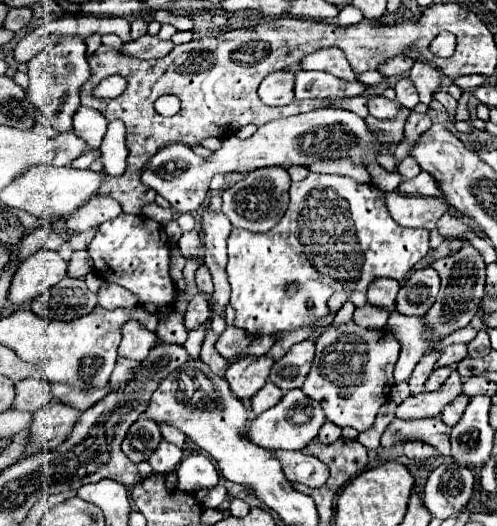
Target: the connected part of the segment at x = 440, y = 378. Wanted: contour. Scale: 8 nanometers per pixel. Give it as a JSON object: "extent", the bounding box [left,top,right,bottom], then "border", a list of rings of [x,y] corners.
{"extent":[424,368,452,392],"border":[[[436,368],[436,370],[430,374],[430,378],[426,380],[424,390],[426,390],[426,392],[434,392],[434,390],[438,390],[438,388],[446,382],[446,378],[450,376],[450,372],[452,372],[452,368]]]}

